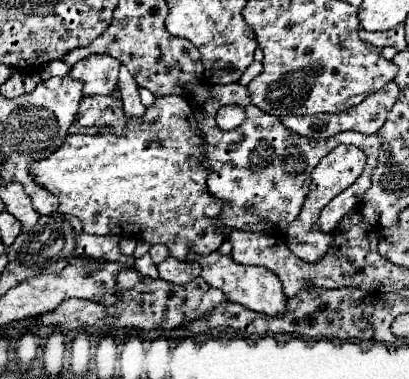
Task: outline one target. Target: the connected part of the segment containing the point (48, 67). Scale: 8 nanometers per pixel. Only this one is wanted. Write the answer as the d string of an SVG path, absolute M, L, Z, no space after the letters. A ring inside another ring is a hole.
M52 60L52 62L48 62L48 64L42 66L40 78L46 80L46 78L52 78L52 76L66 76L66 74L68 74L68 68L70 68L70 66L64 64L62 60Z

